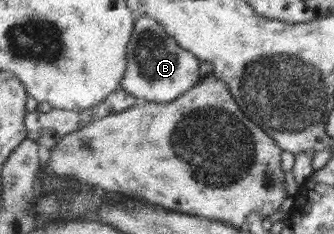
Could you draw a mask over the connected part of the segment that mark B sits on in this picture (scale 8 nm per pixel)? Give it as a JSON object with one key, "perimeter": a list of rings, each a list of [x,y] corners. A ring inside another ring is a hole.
{"perimeter":[[[137,16],[134,37],[129,46],[128,71],[121,81],[122,89],[141,101],[166,103],[180,98],[186,91],[192,89],[196,81],[200,81],[198,80],[197,57],[192,52],[186,51],[185,47],[178,45],[176,39],[158,21],[154,21],[154,18]]]}

